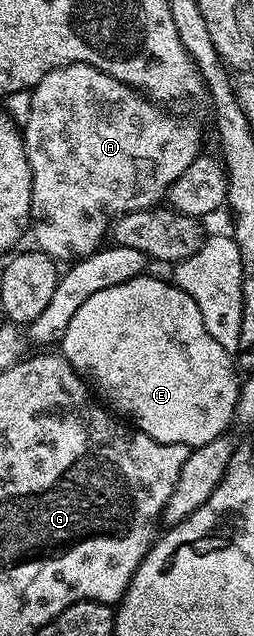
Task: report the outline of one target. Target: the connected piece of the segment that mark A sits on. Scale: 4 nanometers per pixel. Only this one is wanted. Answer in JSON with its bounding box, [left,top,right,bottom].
[22,62,203,264]

